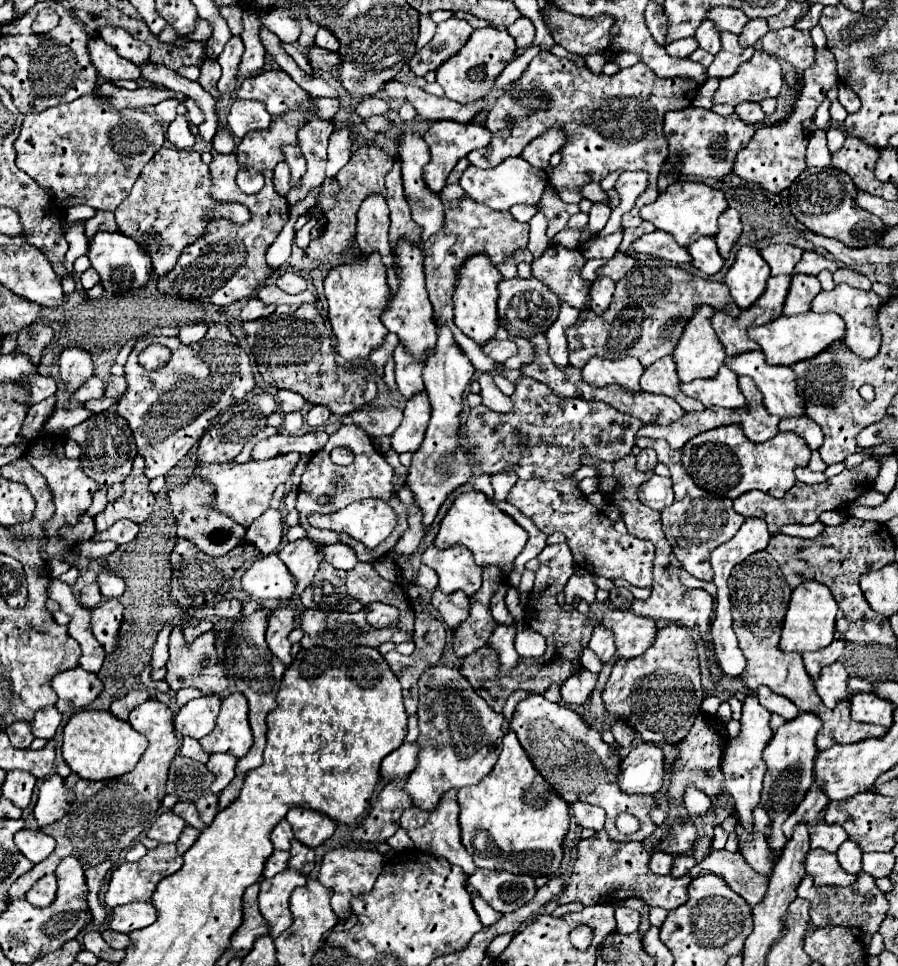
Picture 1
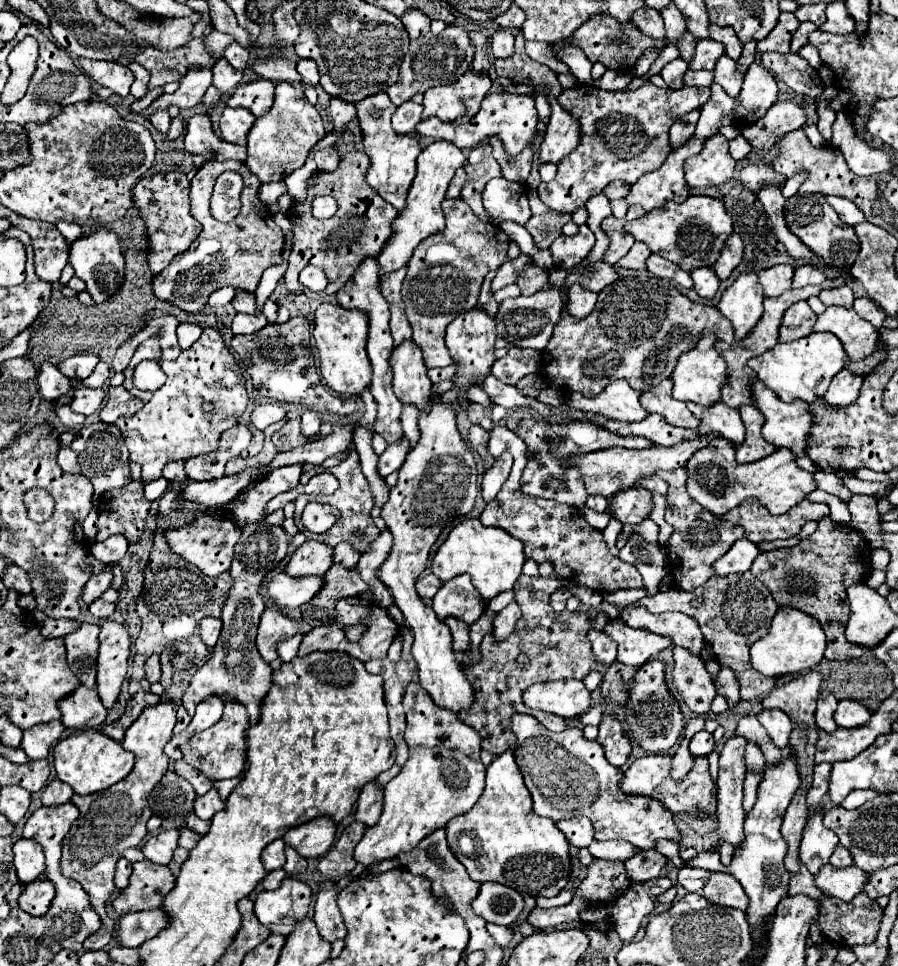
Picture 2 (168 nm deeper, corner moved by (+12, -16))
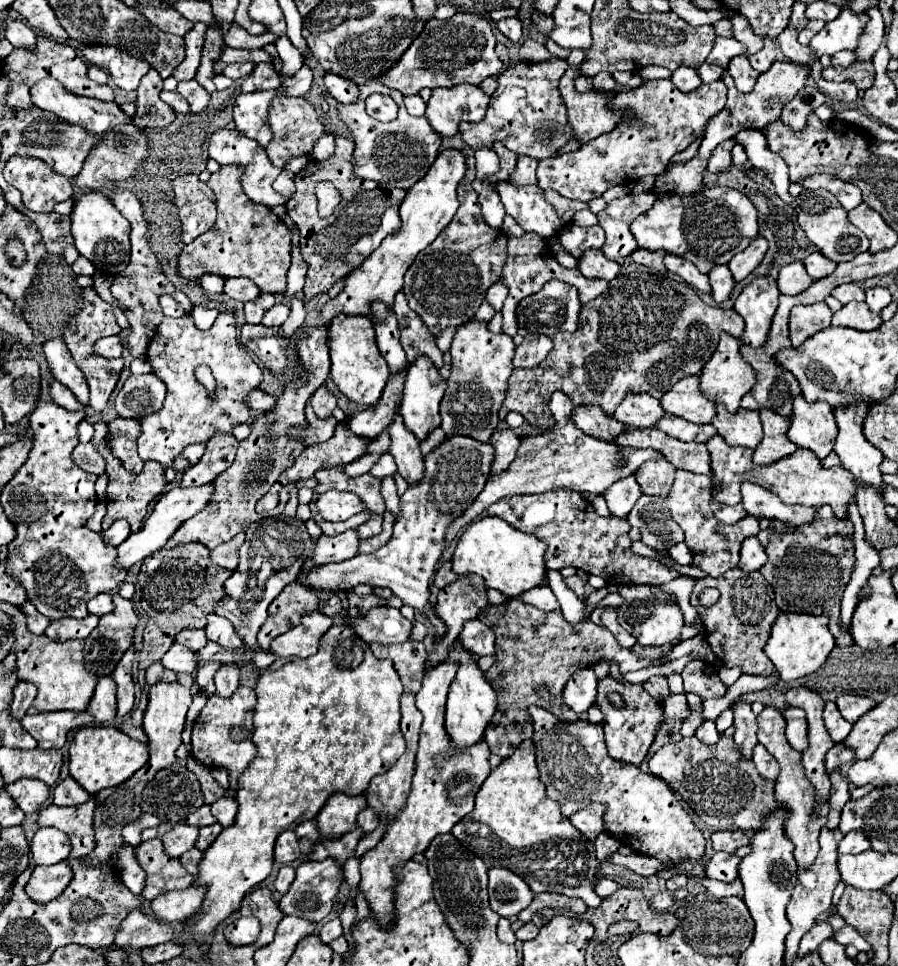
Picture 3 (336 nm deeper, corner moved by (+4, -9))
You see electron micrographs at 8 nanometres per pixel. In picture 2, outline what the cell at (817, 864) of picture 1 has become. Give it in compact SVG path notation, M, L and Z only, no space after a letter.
M826 864L816 876L816 886L834 898L850 902L864 890L868 876L868 872L856 868L854 864L848 868L832 868L832 864Z

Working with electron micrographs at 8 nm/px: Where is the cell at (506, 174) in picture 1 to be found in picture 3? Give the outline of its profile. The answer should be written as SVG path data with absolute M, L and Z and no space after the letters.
M500 181L496 183L498 187L498 195L508 211L510 217L516 219L516 223L524 229L524 231L534 231L542 237L554 237L560 233L562 229L562 221L556 217L556 211L552 209L552 205L548 205L544 201L544 193L538 185L526 185L526 187L520 187L520 185L512 185L510 181Z

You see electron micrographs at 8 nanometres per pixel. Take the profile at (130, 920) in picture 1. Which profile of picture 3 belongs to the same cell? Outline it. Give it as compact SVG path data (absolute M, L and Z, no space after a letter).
M190 885L184 891L168 891L164 895L158 895L150 903L150 913L156 921L178 925L192 913L196 913L202 899L204 899L204 887Z

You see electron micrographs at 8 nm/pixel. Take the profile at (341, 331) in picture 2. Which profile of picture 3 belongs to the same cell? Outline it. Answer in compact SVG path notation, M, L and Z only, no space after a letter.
M364 315L334 317L328 327L328 347L330 347L330 359L332 359L330 377L336 383L336 387L356 403L374 405L380 399L390 373L384 357L380 357L380 351L376 347L372 321L368 321L368 317Z

